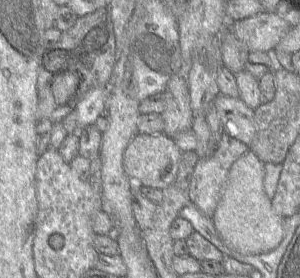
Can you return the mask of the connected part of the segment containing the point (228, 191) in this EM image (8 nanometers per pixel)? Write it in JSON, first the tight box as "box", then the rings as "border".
{"box":[212,151,284,255],"border":[[[247,151],[231,166],[228,180],[212,220],[224,243],[244,255],[263,254],[274,250],[284,237],[283,219],[272,207],[264,189],[265,163]]]}

